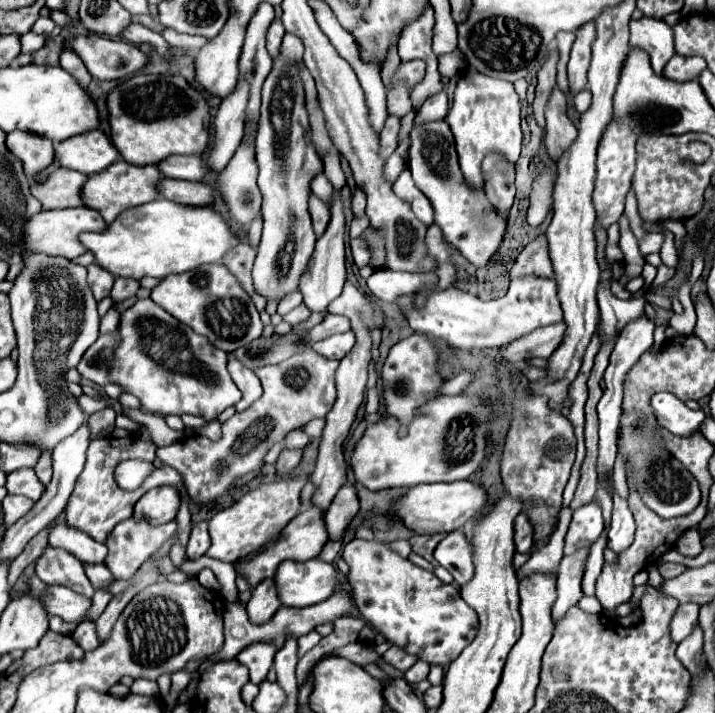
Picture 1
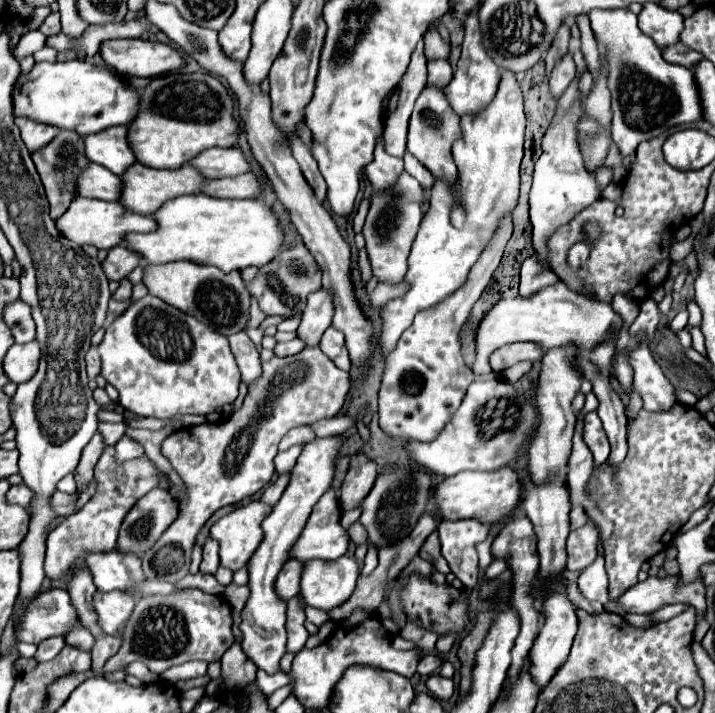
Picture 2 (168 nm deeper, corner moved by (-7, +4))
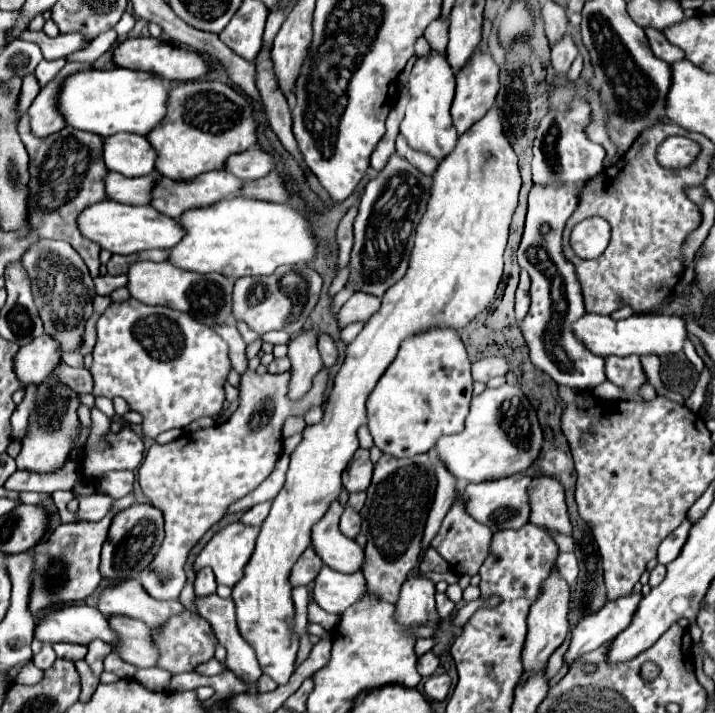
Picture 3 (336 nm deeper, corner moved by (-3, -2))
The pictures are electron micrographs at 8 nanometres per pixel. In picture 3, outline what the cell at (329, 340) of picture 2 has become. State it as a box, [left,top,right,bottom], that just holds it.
[318,334,338,368]

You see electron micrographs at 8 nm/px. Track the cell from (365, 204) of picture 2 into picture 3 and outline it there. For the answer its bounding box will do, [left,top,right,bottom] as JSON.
[336,206,358,274]

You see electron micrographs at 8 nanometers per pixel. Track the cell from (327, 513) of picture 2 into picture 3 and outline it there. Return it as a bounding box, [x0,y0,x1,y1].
[312,502,366,572]

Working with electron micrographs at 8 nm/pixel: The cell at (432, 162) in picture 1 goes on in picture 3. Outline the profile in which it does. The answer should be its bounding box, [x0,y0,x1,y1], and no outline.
[400,50,458,160]

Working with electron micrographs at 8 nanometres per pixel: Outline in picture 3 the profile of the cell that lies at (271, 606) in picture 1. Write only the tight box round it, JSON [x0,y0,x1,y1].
[290,546,324,586]

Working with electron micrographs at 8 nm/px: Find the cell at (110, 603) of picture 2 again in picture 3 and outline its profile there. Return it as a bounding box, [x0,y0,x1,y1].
[108,616,158,668]

